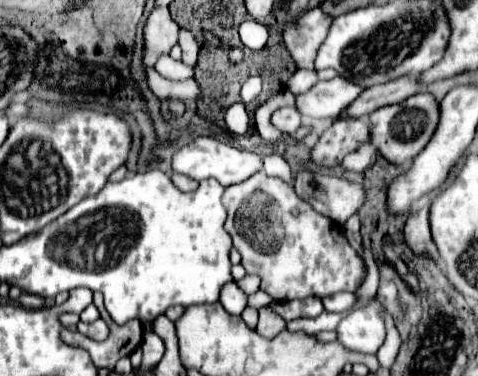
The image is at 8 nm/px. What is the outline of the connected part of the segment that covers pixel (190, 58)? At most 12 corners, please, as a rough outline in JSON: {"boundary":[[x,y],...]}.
{"boundary":[[181,28],[178,44],[182,61],[196,65],[200,45],[192,31]]}

